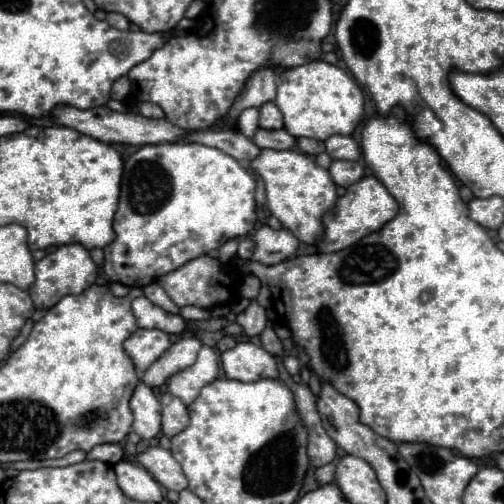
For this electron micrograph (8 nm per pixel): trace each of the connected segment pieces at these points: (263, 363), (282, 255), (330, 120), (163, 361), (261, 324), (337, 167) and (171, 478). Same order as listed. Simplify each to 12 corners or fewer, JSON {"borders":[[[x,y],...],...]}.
{"borders":[[[238,342],[220,360],[232,380],[278,378],[274,356]],[[262,226],[252,260],[272,266],[294,256],[298,238],[288,228]],[[324,60],[284,70],[276,106],[294,138],[352,134],[354,78]],[[182,336],[146,372],[150,388],[192,366],[202,342]],[[256,300],[238,314],[246,336],[266,328],[266,312]],[[334,160],[328,168],[338,186],[350,186],[364,176],[358,162]],[[160,446],[136,460],[168,490],[184,490],[186,476]]]}

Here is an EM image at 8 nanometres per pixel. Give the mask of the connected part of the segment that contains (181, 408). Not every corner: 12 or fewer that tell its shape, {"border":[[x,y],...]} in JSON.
{"border":[[162,394],[162,432],[176,436],[190,424],[180,398]]}

